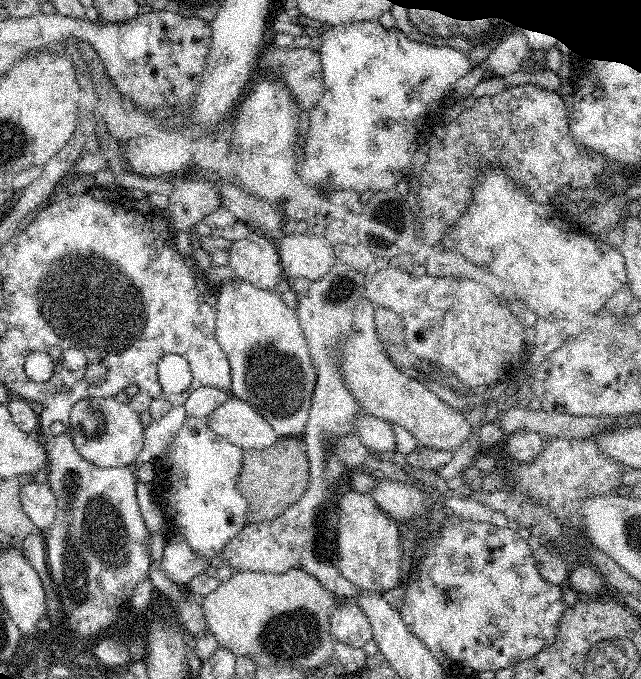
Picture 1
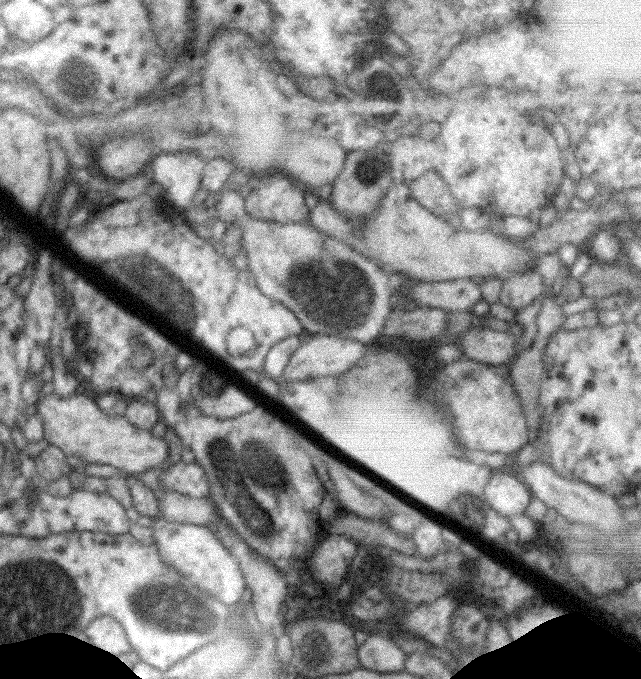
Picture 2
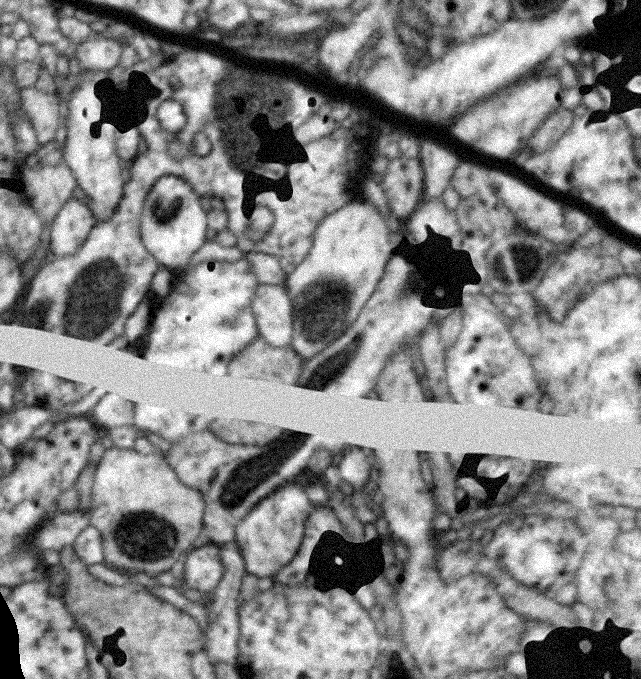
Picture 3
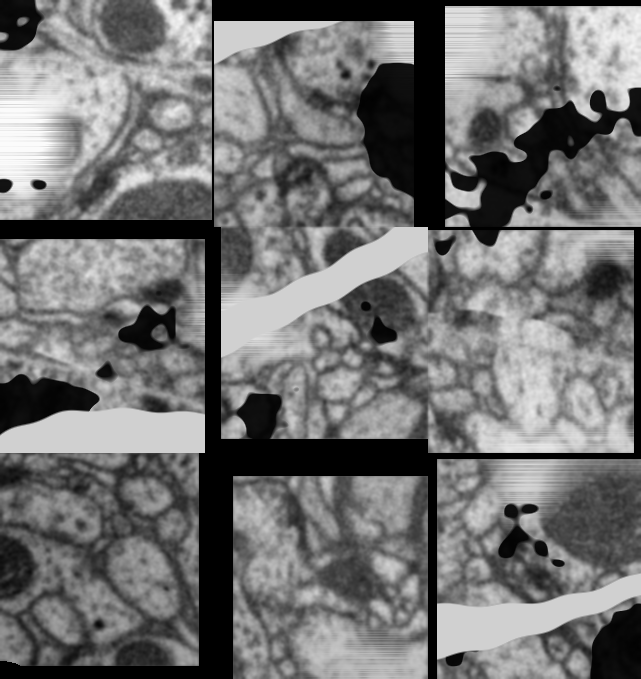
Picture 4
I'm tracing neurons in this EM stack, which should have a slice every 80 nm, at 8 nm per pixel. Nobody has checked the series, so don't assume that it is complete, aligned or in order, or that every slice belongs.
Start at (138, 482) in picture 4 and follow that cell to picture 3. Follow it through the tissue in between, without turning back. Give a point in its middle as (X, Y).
(65, 231)

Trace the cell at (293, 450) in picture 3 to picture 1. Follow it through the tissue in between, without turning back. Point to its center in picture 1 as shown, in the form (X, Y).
(302, 538)

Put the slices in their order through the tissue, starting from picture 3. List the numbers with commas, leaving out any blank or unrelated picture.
3, 1, 2, 4

